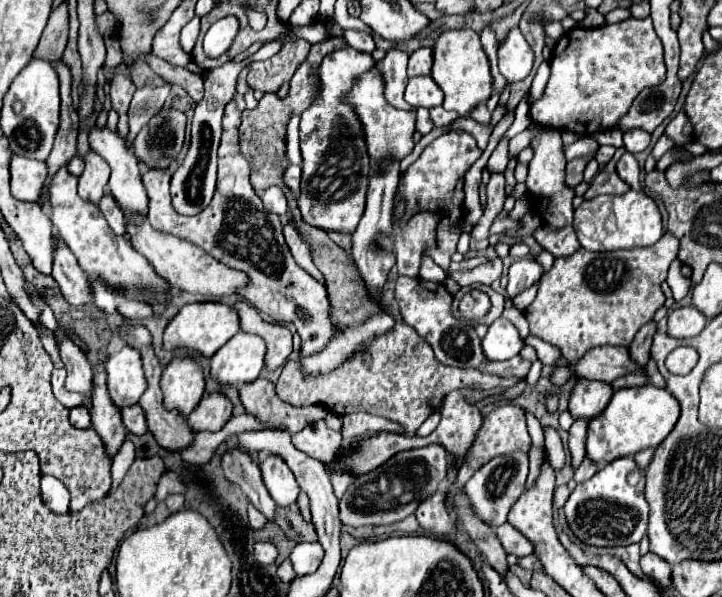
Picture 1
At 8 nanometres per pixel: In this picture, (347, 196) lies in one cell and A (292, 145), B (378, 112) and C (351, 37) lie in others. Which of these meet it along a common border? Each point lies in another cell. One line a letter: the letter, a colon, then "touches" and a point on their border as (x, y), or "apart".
A: touches (299, 141)
B: touches (356, 111)
C: touches (358, 49)

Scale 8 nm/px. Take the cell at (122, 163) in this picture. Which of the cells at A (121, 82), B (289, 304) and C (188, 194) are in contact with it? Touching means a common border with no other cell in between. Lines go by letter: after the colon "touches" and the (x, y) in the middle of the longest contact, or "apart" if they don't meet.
A: touches (120, 135)
B: touches (146, 193)
C: apart

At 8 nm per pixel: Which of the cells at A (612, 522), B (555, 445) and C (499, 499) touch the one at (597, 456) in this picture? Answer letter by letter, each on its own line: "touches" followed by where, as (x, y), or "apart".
A: touches (613, 460)
B: apart
C: apart

